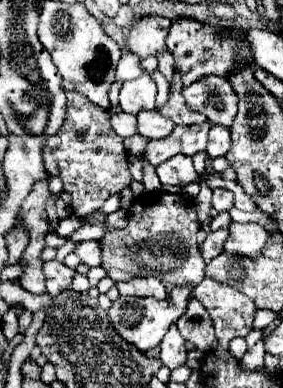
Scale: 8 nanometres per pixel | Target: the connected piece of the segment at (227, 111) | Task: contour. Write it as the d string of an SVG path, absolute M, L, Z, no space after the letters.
M203 76L203 80L195 80L191 86L183 88L183 98L187 108L205 114L211 122L219 122L223 126L231 126L235 114L237 114L237 96L231 88L231 84L223 76Z

